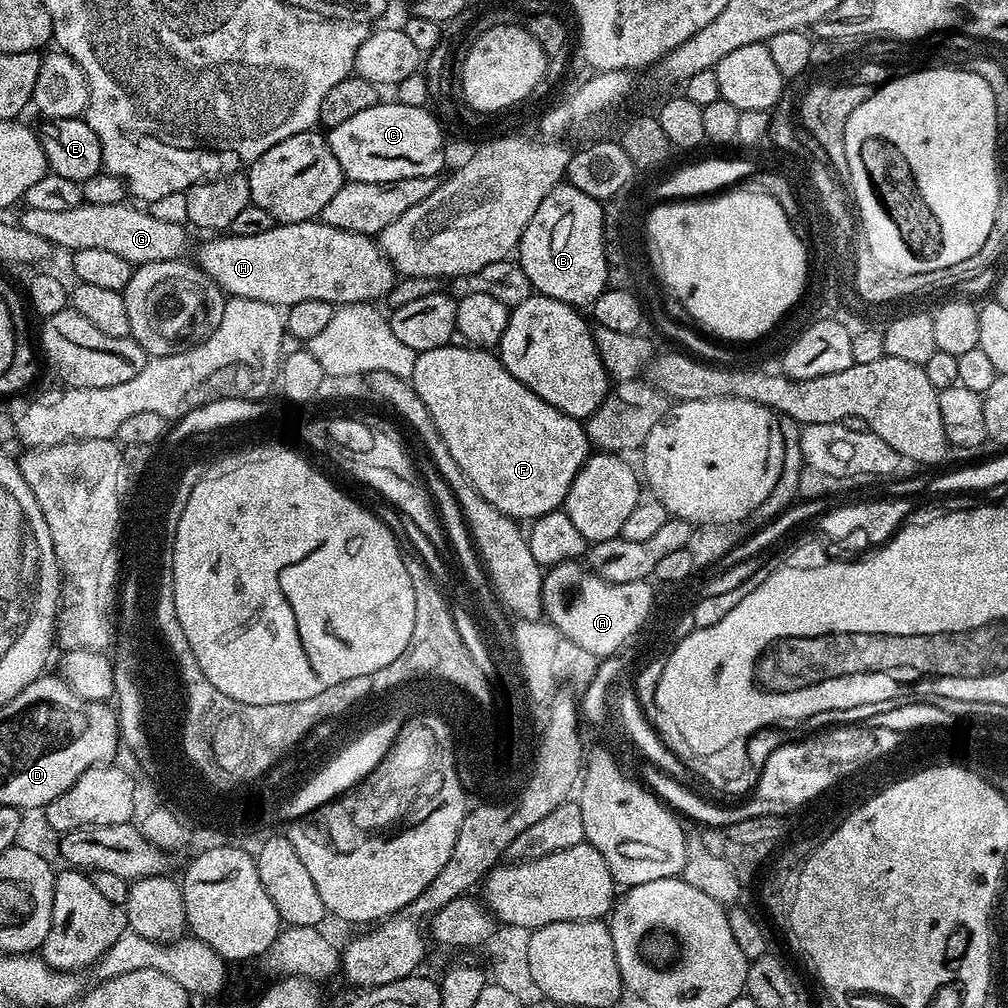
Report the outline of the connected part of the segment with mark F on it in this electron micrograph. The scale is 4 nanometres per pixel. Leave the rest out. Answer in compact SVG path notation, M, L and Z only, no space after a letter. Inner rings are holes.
M453 342L418 352L410 381L417 397L426 404L454 462L486 502L517 522L537 520L542 514L555 512L563 505L570 482L574 482L578 470L590 455L588 436L581 421L538 398L534 390L518 382L518 378L506 370L499 355L482 348Z

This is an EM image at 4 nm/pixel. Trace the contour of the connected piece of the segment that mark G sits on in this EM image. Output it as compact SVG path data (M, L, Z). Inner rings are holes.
M85 202L73 209L61 211L25 207L24 213L18 217L18 223L20 227L30 230L30 234L46 238L53 249L68 248L69 253L78 250L107 250L126 258L126 262L133 266L181 259L188 248L189 229L183 224L162 222L143 207L131 208L130 204L125 202L114 206L94 206Z

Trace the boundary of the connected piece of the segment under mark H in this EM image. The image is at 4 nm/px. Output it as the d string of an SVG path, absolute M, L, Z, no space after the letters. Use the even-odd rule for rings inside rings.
M319 219L303 220L297 224L276 224L271 227L265 232L256 232L253 236L220 234L215 238L208 238L208 241L197 250L194 263L229 297L254 298L258 302L270 302L277 306L307 300L321 300L334 306L370 304L383 301L396 285L396 269L384 257L379 243L371 236L338 230Z

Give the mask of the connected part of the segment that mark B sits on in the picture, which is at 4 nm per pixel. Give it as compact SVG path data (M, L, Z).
M567 182L557 183L556 188L550 189L543 193L542 206L538 206L538 210L534 214L534 218L530 218L530 222L524 225L524 233L518 245L518 263L521 270L525 274L527 283L541 296L551 296L558 302L566 302L573 306L591 306L596 299L603 294L604 289L608 285L608 260L606 249L606 235L604 226L605 205L599 204L597 197L593 193L585 190L583 187L569 184Z

